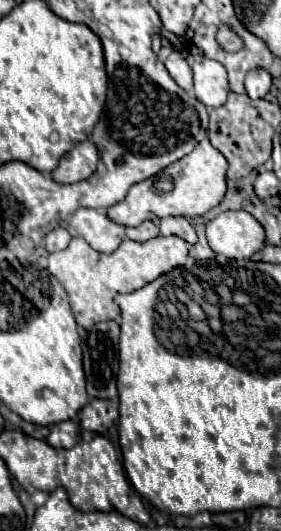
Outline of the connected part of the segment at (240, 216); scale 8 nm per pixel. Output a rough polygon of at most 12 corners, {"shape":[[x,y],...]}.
{"shape":[[247,211],[207,223],[209,247],[227,259],[249,259],[265,231]]}

